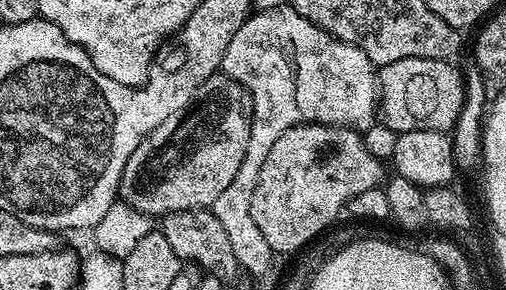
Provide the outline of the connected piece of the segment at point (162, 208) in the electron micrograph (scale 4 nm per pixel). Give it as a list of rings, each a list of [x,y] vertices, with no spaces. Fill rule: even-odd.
[[[221,72],[213,74],[192,96],[181,114],[168,116],[128,156],[120,176],[118,198],[147,216],[213,207],[216,196],[232,184],[250,139],[250,93]]]

